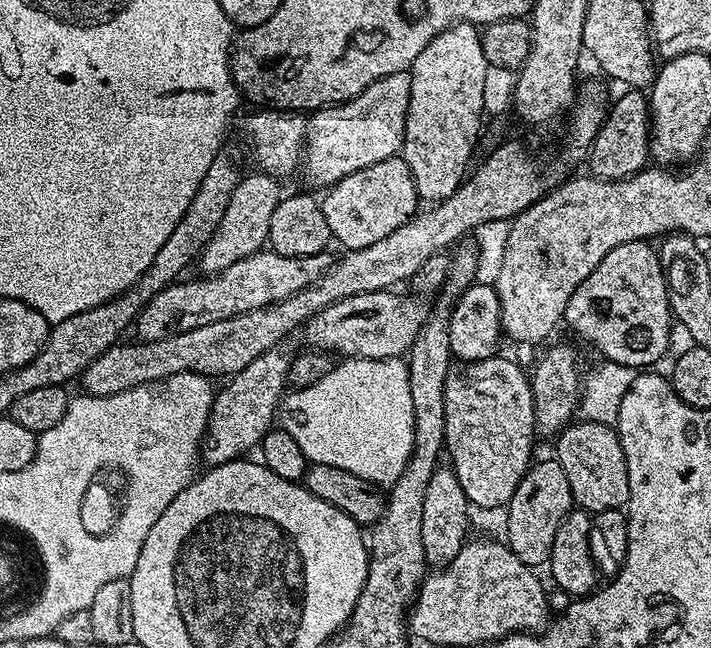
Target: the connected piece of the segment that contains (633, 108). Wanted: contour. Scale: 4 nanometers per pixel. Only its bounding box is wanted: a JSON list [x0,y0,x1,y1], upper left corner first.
[587,90,650,180]

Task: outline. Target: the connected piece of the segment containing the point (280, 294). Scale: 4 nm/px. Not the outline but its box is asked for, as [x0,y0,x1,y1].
[134,250,334,344]

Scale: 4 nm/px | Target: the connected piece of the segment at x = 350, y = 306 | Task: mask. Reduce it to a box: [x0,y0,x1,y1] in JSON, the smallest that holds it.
[306,291,429,360]

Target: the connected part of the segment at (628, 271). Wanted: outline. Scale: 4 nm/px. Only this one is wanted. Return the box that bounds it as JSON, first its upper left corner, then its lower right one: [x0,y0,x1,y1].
[563,240,674,370]

